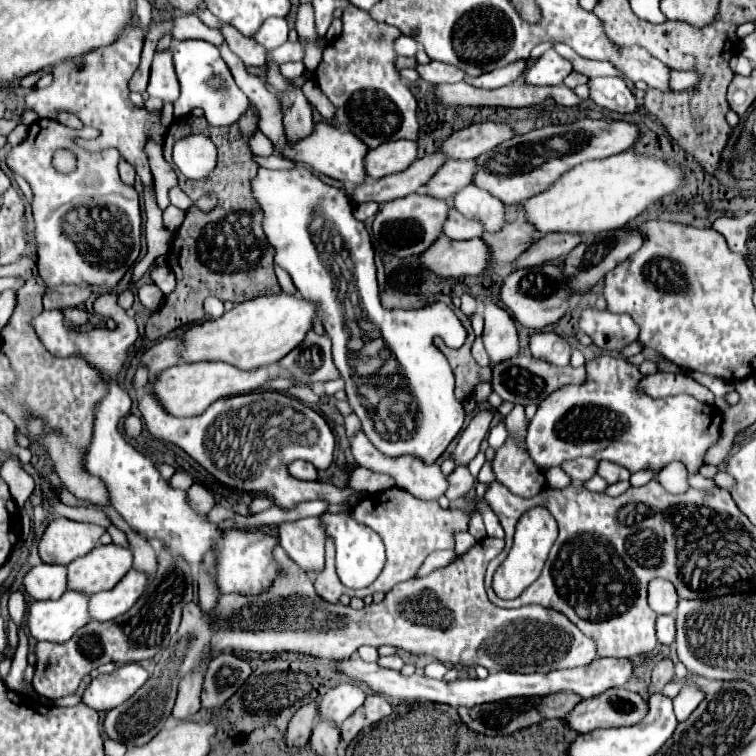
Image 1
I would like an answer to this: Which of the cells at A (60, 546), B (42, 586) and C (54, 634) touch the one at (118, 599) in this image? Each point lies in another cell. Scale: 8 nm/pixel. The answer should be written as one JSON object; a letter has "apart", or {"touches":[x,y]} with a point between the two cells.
{"A":"apart","B":"apart","C":{"touches":[88,608]}}

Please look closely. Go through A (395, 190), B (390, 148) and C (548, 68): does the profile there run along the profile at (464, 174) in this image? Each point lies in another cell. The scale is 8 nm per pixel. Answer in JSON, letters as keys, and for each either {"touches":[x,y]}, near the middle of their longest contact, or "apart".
{"A":{"touches":[436,172]},"B":"apart","C":"apart"}

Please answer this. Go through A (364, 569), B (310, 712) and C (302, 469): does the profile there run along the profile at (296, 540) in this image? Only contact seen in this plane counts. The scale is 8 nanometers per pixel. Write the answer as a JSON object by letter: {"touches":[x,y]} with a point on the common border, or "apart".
{"A":{"touches":[322,527]},"B":"apart","C":"apart"}

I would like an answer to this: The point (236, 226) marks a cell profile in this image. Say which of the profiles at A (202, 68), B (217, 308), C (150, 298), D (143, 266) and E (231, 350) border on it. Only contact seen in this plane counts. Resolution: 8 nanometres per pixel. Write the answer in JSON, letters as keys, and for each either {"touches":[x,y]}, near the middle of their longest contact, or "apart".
{"A":{"touches":[225,125]},"B":{"touches":[206,299]},"C":{"touches":[160,306]},"D":{"touches":[170,244]},"E":{"touches":[258,296]}}

